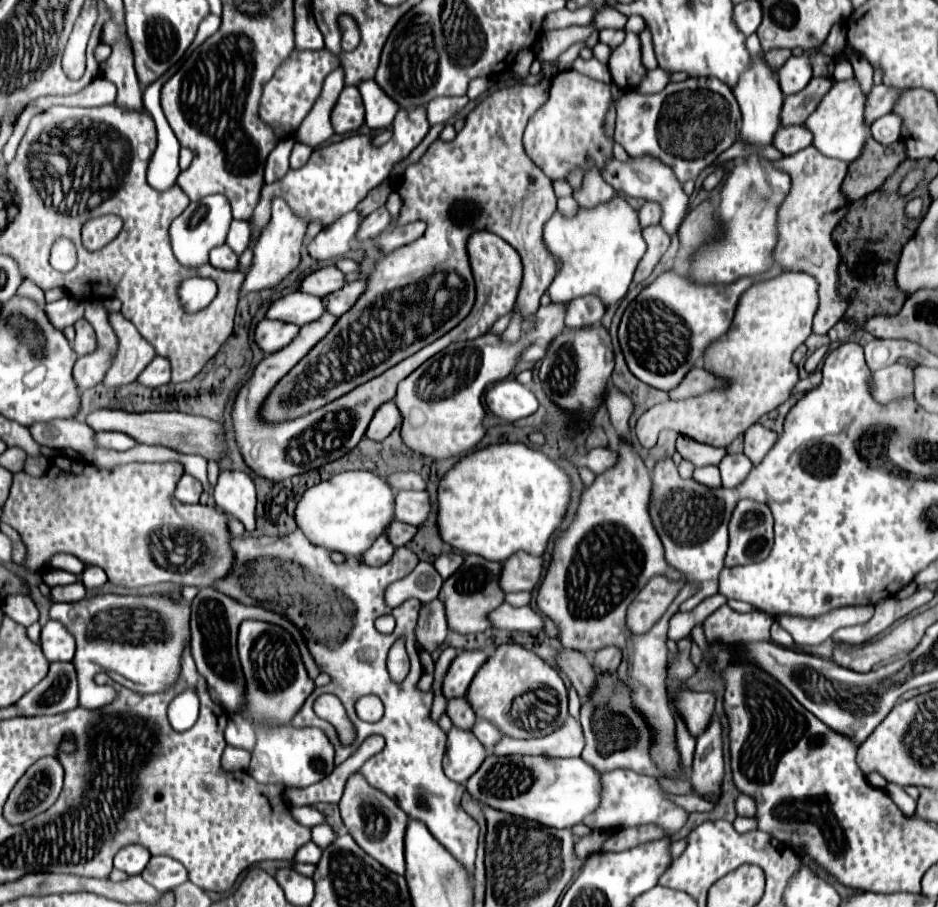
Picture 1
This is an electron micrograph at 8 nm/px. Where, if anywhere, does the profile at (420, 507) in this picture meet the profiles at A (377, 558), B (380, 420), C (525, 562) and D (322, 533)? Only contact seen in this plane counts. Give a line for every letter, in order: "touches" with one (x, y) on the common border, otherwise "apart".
A: apart
B: apart
C: apart
D: touches (394, 508)

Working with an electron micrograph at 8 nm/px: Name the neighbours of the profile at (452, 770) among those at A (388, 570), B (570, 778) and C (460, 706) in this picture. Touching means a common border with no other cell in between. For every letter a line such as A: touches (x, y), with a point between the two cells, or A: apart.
A: touches (442, 767)
B: touches (477, 768)
C: touches (461, 728)

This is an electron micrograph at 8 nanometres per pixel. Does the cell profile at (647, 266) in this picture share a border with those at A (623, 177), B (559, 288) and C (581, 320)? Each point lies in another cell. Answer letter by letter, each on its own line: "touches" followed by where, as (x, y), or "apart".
A: touches (664, 230)
B: touches (642, 255)
C: apart

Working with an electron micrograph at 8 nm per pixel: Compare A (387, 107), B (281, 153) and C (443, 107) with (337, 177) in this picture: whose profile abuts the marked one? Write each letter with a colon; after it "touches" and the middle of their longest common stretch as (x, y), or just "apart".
A: touches (394, 117)
B: touches (278, 179)
C: touches (426, 116)

